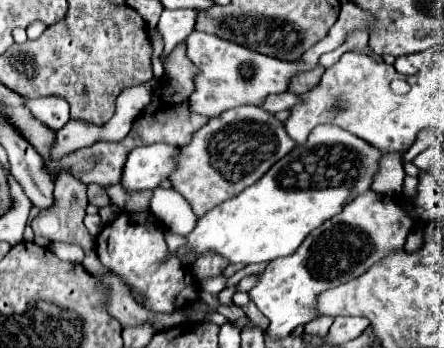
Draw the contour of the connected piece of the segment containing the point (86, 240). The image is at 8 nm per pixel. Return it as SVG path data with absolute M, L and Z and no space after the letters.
M62 171L56 179L56 189L54 189L54 207L46 209L46 211L40 211L40 215L36 219L32 219L32 229L34 229L34 235L40 235L40 237L46 237L50 241L68 241L68 243L76 243L76 245L82 245L86 249L86 253L90 249L94 249L96 245L96 239L88 233L88 229L84 227L84 209L88 205L86 201L86 185L76 179L70 171Z

